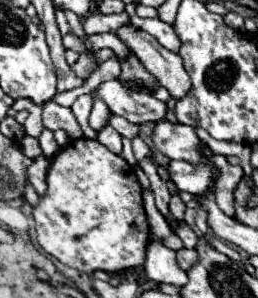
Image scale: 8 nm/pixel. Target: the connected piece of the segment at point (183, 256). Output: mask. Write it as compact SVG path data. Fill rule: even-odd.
M180 248L180 250L176 252L176 262L178 262L178 266L180 266L182 270L188 270L190 266L194 266L194 262L198 262L198 256L196 256L194 250L190 250L190 248Z

